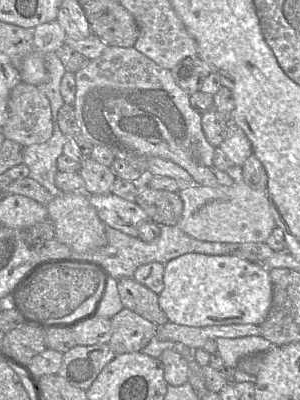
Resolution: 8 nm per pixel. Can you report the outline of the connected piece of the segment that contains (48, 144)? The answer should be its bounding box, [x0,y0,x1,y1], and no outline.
[23,123,67,196]

